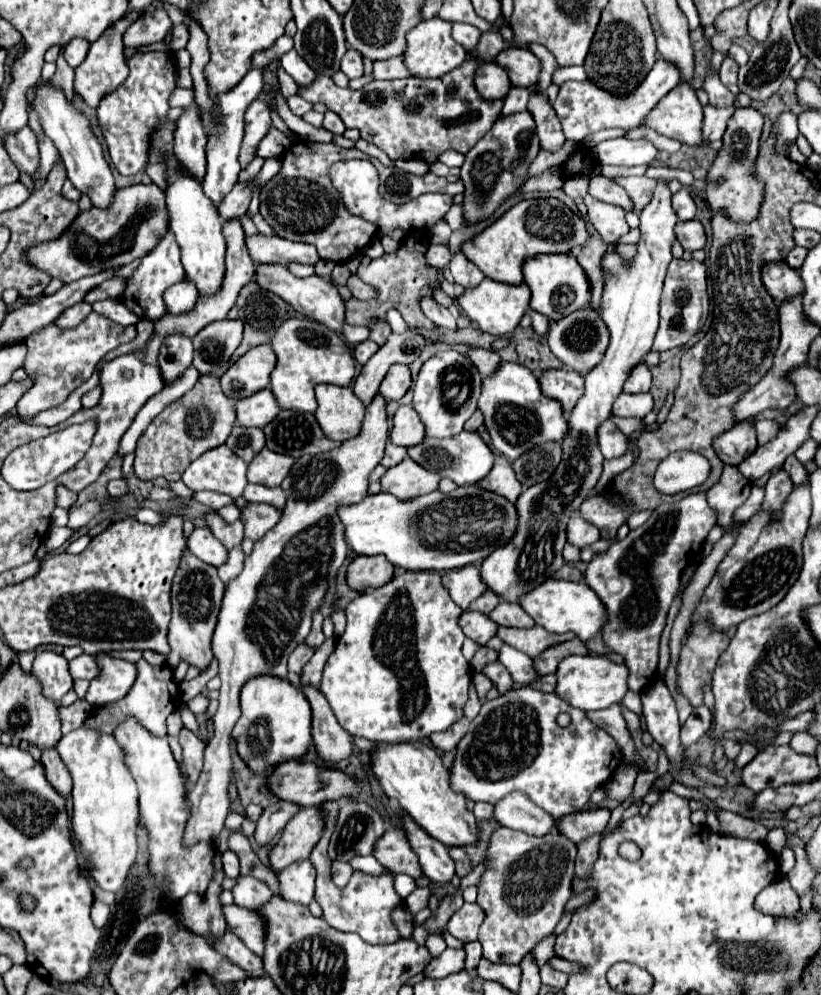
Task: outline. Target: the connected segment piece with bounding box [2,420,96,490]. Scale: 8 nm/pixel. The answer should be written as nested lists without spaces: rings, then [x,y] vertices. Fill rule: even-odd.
[[[96,420],[78,424],[78,426],[70,426],[63,430],[52,433],[44,438],[34,440],[26,446],[20,446],[16,450],[12,450],[8,454],[8,458],[4,460],[2,466],[2,478],[14,488],[14,490],[36,490],[40,486],[44,486],[46,482],[58,478],[60,474],[64,474],[66,470],[70,470],[70,466],[74,466],[90,448],[90,442],[94,438],[96,432]]]

